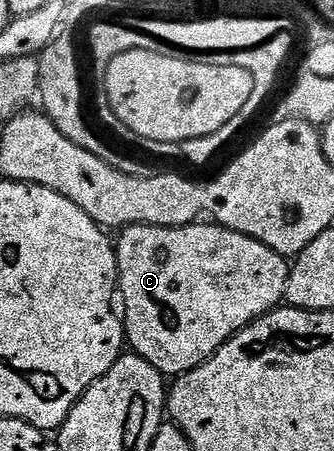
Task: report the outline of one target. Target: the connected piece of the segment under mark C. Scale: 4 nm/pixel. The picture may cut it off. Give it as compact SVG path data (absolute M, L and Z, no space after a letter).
M198 221L189 223L185 227L152 227L144 223L134 227L124 228L121 236L116 236L115 246L117 249L117 278L119 280L119 299L125 302L123 307L123 322L125 324L125 337L132 354L143 357L155 369L159 369L166 377L186 375L191 369L203 365L219 350L232 335L237 335L248 323L254 323L259 317L263 317L268 311L275 311L282 306L287 281L289 280L290 260L286 256L275 253L267 245L247 237L243 233L235 233L226 227L217 226L216 222Z

